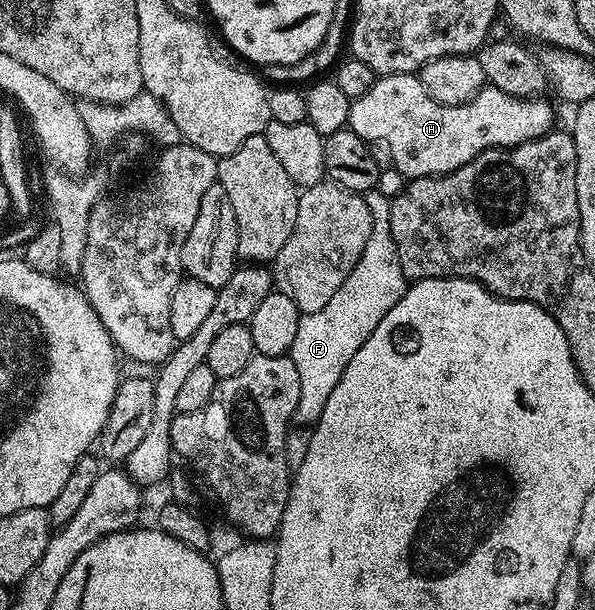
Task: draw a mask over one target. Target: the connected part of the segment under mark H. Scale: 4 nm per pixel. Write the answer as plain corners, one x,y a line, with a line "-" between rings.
395,73
389,77
377,76
376,82
370,87
370,91
366,91
366,95
355,98
350,107
350,119
348,120
347,128
353,129
363,141
369,143
377,143
381,141
382,144
388,148
388,157
391,168
396,169
405,179
414,177
441,177
447,173
454,172
458,167
462,167
466,163
470,163
470,159
474,159
479,153
485,153
488,149
513,149
516,145
521,145
527,141
533,141
539,137
545,137
547,133
553,132
556,121
556,113
552,110
552,105
544,99
533,99
531,97
515,97
512,94
503,93
500,89
493,87
485,87
477,91
466,103
461,105
443,105
434,100
432,96
426,91
426,87
422,87
419,76
411,73

